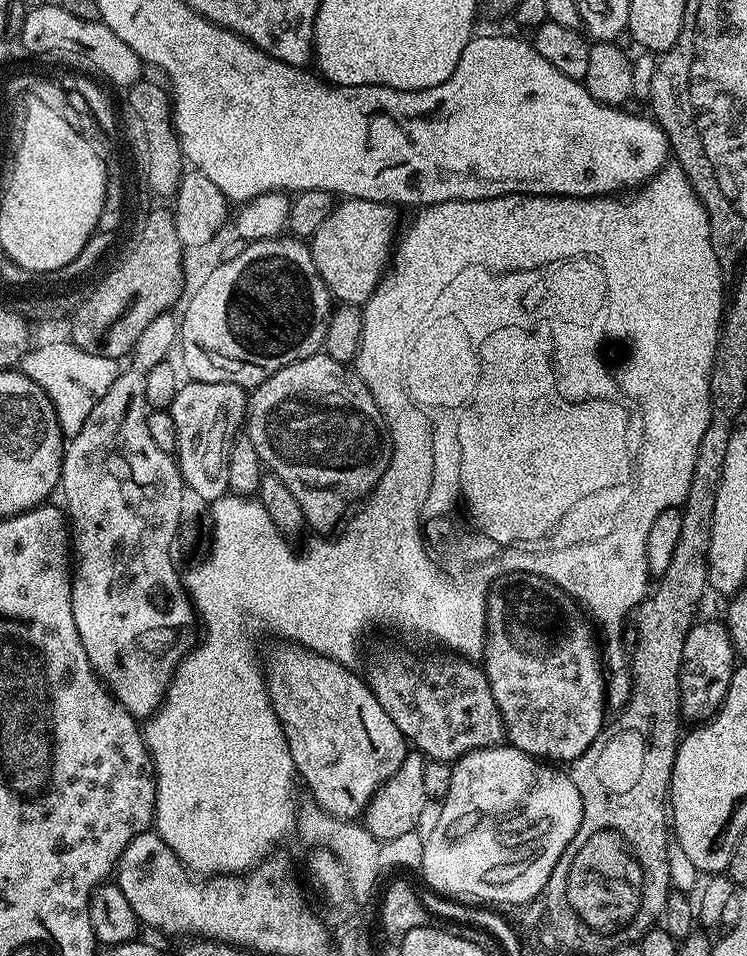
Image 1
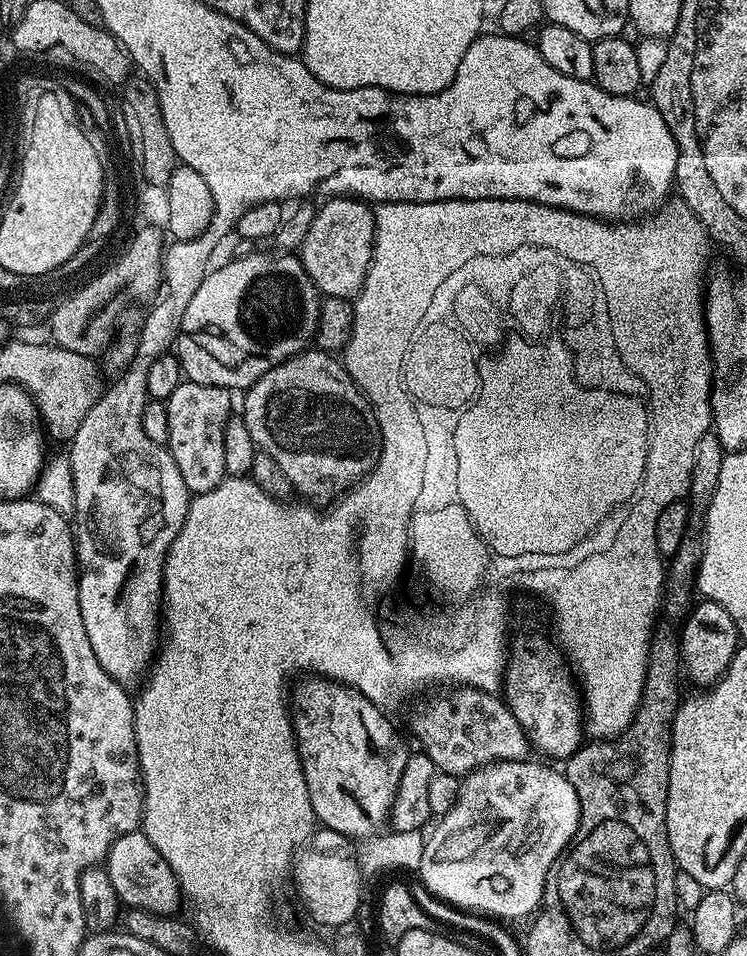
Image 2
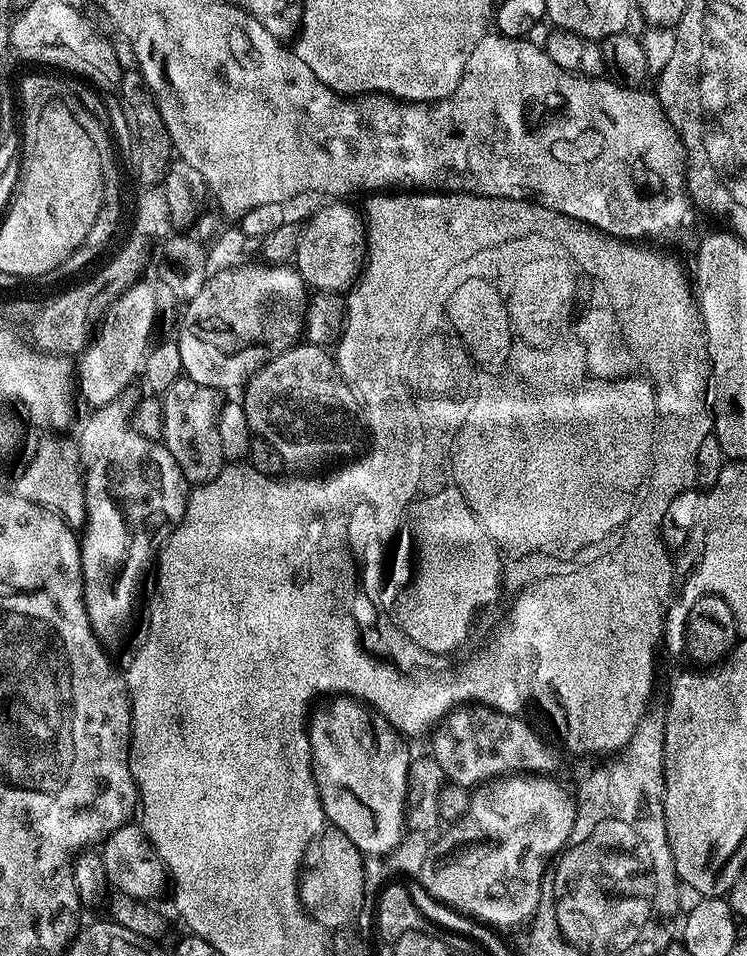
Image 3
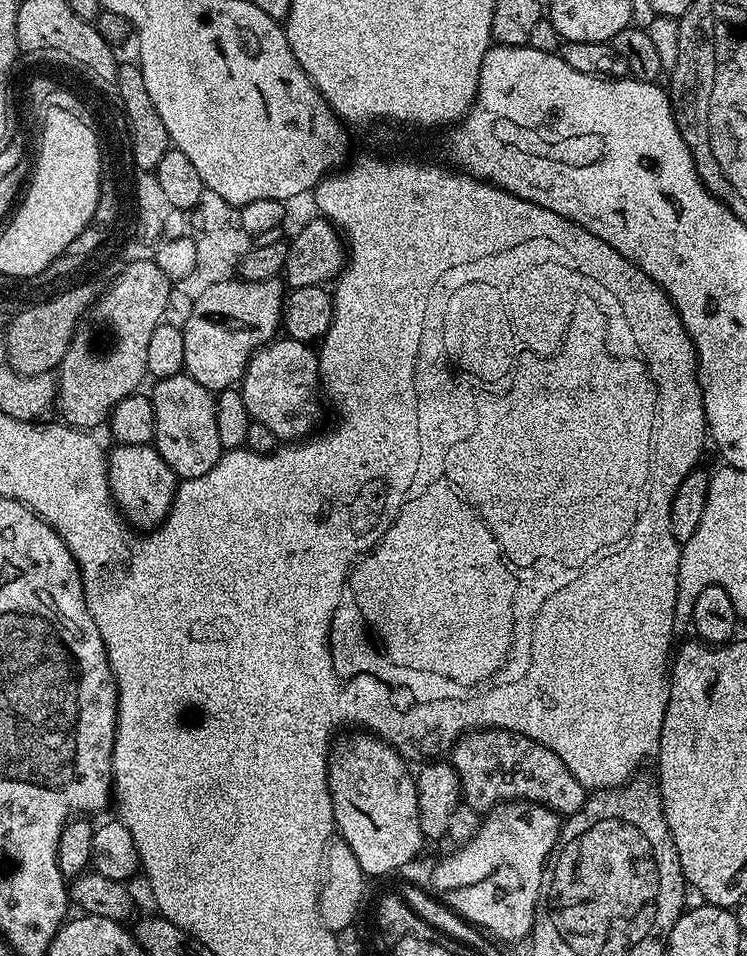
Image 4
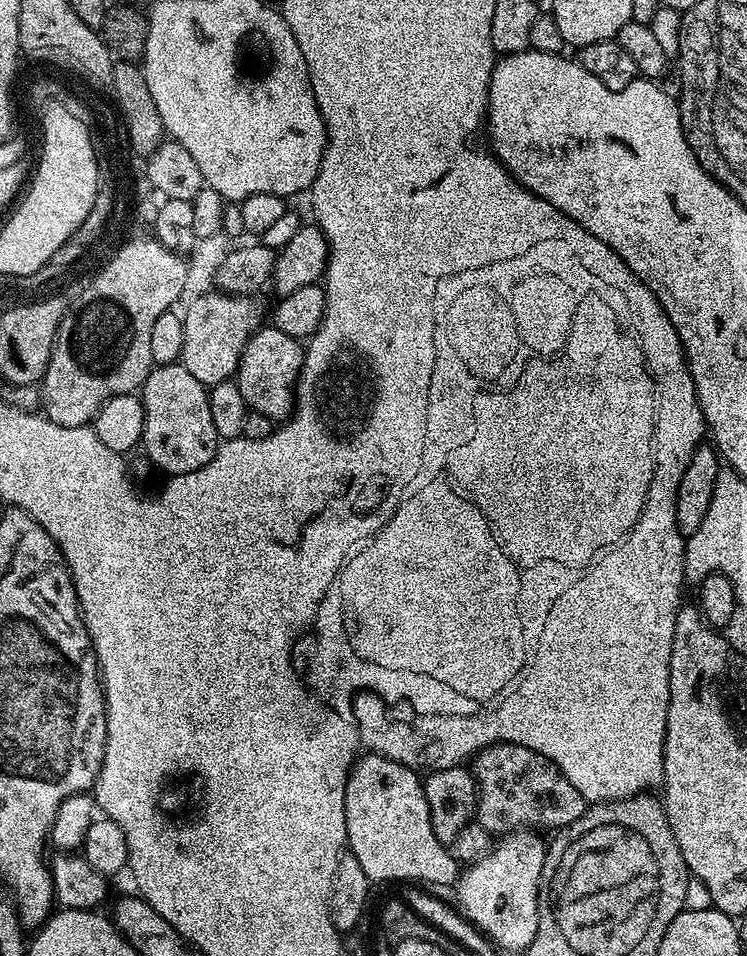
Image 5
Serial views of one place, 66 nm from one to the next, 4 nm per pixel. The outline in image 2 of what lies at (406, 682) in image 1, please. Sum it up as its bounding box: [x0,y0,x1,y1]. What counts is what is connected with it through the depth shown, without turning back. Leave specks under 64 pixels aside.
[416,686,529,778]

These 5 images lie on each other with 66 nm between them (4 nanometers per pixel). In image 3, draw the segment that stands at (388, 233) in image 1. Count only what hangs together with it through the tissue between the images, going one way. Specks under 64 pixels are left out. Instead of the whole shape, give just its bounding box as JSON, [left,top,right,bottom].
[294,202,366,293]

